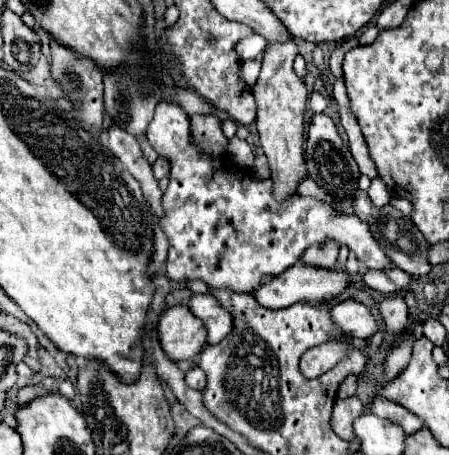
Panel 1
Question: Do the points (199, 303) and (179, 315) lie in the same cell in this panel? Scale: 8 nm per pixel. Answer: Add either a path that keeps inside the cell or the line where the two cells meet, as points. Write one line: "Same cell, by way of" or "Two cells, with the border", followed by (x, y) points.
Two cells, with the border (187, 305), (187, 307), (190, 309), (191, 315), (196, 316), (196, 318), (199, 318), (204, 323), (207, 332), (207, 345)

